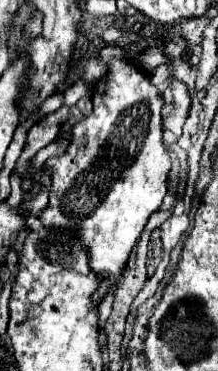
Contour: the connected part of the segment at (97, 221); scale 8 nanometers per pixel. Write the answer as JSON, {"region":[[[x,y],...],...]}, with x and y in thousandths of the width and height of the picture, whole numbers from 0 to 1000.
{"region":[[[518,156],[500,167],[500,194],[417,237],[427,307],[353,329],[326,350],[326,394],[271,426],[225,426],[206,447],[234,464],[234,528],[216,566],[179,582],[206,615],[252,615],[344,631],[399,668],[408,717],[436,739],[500,739],[491,755],[454,765],[427,792],[427,825],[454,825],[482,798],[537,776],[564,728],[601,695],[601,679],[683,593],[683,582],[729,566],[766,523],[766,469],[784,458],[775,404],[739,383],[739,286],[748,264],[729,243],[683,221],[674,194],[656,194],[619,167],[564,156]]]}

